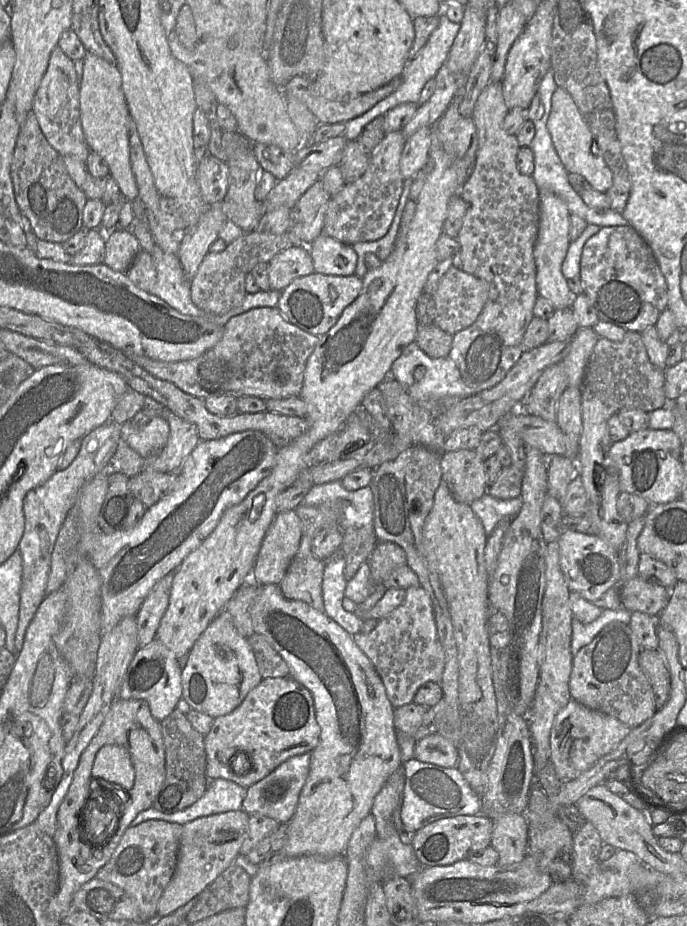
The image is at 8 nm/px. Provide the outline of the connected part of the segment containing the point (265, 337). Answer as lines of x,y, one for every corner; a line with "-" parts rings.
261,307
250,309
232,317
223,326
221,340
197,358
185,361
163,362
143,355
124,354
152,376
168,381
185,393
197,398
255,396
264,400
283,399
300,395
306,362
314,351
319,337
290,323
277,307

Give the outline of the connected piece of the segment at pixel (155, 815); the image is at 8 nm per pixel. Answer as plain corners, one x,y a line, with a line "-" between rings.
226,779
210,780
203,796
185,810
166,814
150,807
140,812
130,826
134,827
147,820
163,820
184,825
197,818
242,810
247,789

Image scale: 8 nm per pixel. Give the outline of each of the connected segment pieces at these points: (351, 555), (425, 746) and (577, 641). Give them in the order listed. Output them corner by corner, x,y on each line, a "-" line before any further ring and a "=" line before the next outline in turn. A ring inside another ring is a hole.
363,526
343,531
340,554
346,559
343,574
347,582
354,577
360,565
367,562
377,543
374,527
=
433,733
416,742
413,757
421,762
455,768
459,762
459,751
449,739
=
625,607
618,609
603,609
601,615
591,623
584,624
577,618
572,619
571,653
575,656
585,645
589,644
595,636
609,623
619,621
630,623
631,612

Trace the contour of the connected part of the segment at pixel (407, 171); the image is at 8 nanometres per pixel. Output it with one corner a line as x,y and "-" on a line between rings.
423,127
407,138
400,158
403,179
412,179
429,161
433,127

